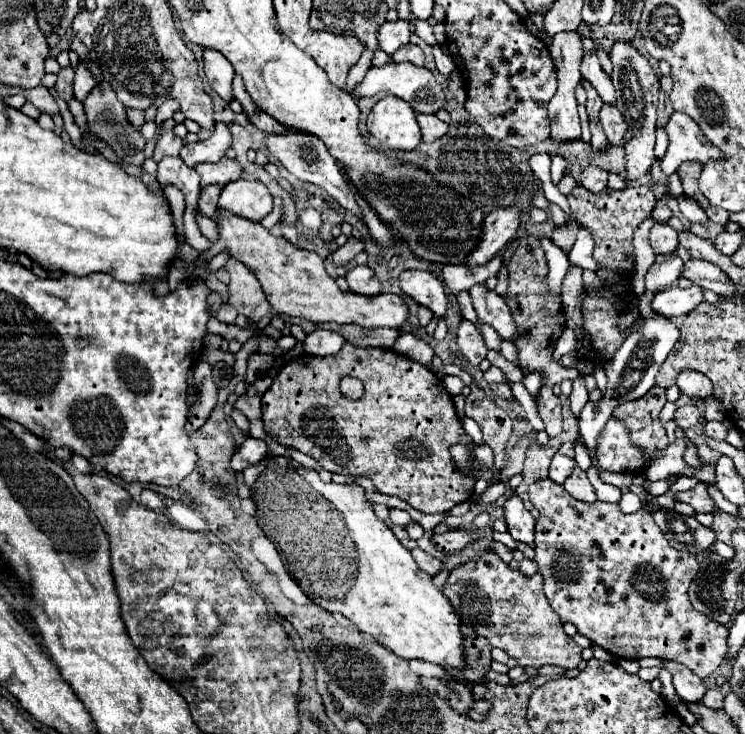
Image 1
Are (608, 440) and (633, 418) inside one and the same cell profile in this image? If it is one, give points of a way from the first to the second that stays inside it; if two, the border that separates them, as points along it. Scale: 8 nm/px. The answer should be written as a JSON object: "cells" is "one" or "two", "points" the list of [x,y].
{"cells":"two","points":[[612,416],[615,419],[620,419],[621,423],[628,427],[629,439],[632,440],[635,447],[640,448],[642,456],[644,456],[644,469]]}

